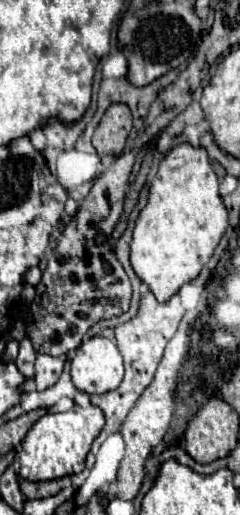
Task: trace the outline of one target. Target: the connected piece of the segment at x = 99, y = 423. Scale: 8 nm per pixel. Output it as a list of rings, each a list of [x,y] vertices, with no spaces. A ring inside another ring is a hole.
[[[74,405],[66,413],[46,413],[42,419],[34,423],[34,427],[24,437],[22,447],[18,449],[20,477],[38,483],[60,479],[64,475],[70,475],[72,471],[82,471],[86,465],[86,455],[96,437],[100,435],[102,427],[104,427],[104,413],[94,405],[88,407]]]

